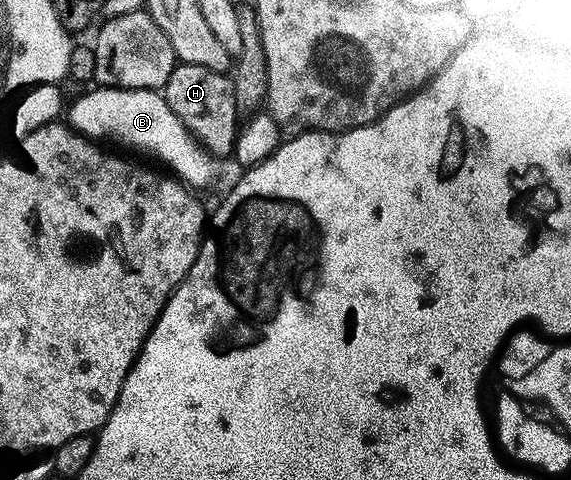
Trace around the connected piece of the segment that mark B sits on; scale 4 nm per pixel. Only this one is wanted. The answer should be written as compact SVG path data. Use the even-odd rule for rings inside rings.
M96 86L94 90L73 100L67 111L66 122L74 131L86 135L88 139L112 139L123 147L144 151L145 154L160 159L165 166L172 167L167 169L192 189L207 187L214 181L216 160L211 152L203 150L195 142L194 135L185 129L177 113L169 109L167 100L159 91L130 91L124 87L101 86Z

